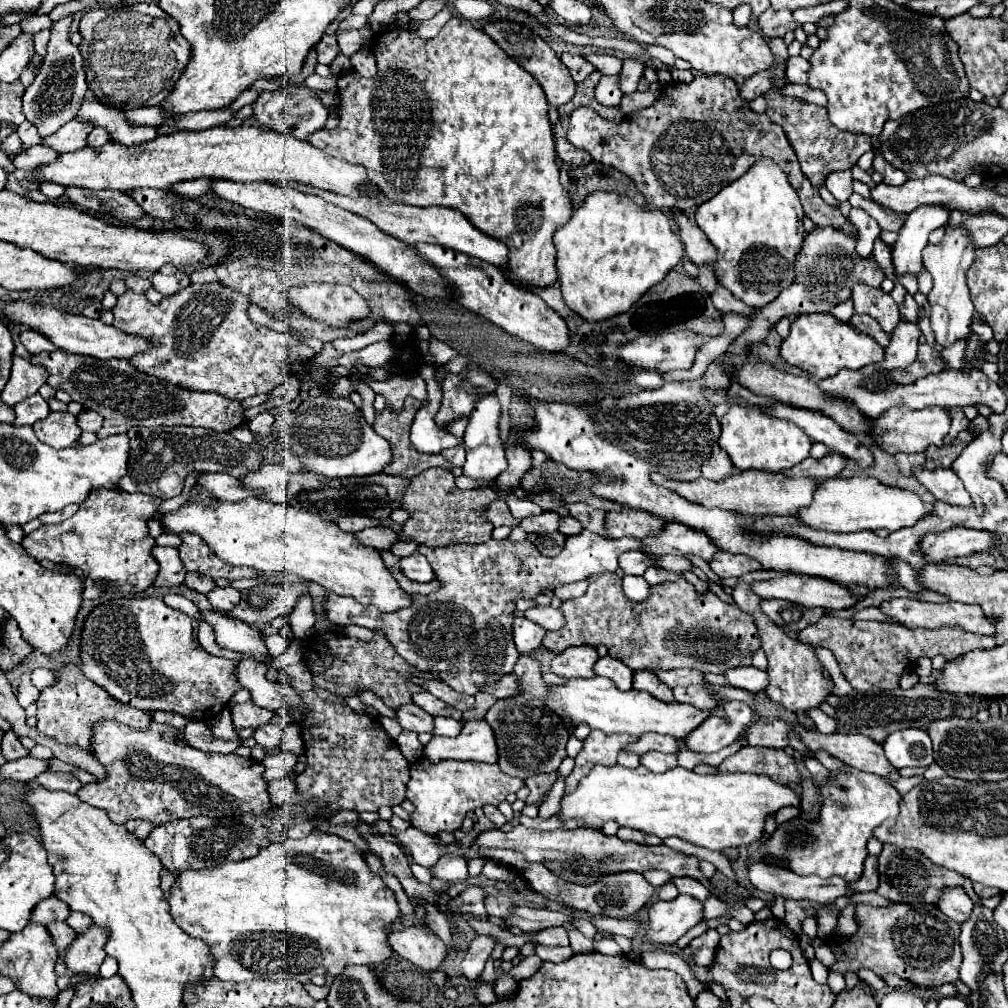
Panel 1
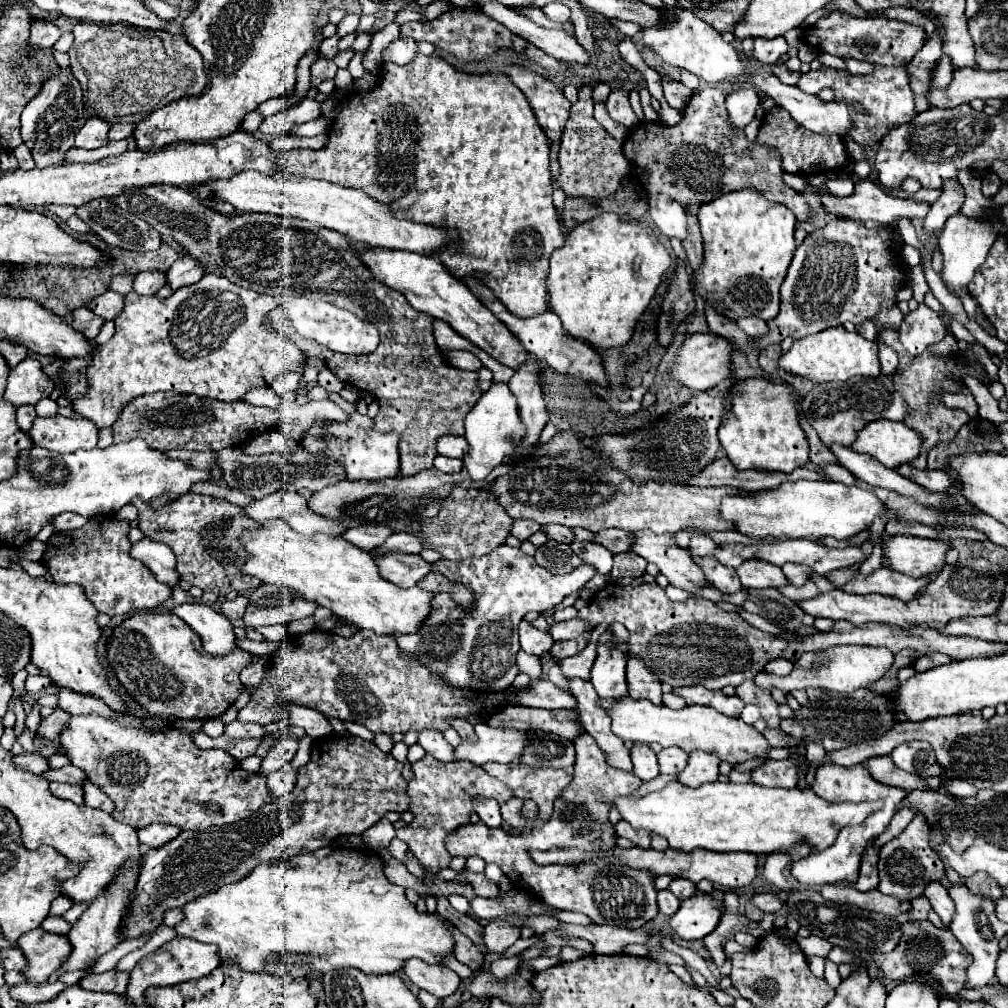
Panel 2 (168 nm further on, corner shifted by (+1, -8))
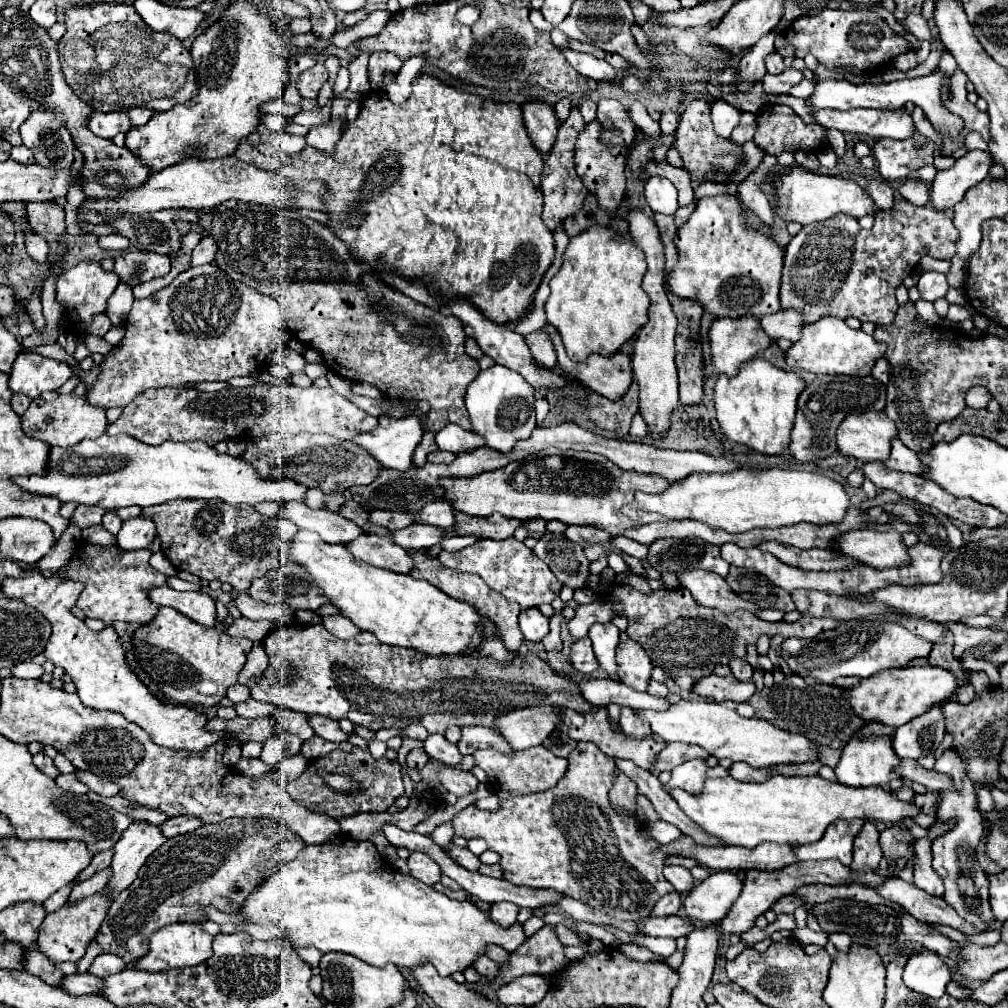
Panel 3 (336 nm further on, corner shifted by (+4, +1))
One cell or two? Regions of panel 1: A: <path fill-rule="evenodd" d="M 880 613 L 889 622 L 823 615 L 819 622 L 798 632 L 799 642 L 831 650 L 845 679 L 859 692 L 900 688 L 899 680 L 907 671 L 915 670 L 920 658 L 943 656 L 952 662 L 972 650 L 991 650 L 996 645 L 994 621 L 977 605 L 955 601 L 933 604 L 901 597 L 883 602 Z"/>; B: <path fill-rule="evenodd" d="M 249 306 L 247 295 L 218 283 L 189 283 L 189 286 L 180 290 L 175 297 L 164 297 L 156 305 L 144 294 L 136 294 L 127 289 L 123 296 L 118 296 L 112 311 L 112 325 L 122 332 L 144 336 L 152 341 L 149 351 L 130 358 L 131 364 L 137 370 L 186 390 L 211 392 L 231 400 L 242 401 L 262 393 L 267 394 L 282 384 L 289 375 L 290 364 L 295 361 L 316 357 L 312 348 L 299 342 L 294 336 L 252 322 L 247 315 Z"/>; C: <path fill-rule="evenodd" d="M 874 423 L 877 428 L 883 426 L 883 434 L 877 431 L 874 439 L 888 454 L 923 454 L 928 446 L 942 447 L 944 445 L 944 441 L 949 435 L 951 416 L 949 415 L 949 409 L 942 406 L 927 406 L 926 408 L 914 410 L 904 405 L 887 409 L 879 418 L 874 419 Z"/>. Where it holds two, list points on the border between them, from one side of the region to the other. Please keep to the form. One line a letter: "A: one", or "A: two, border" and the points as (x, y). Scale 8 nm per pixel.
A: two, border (889, 622), (911, 628), (959, 625), (971, 632), (993, 636)
B: one
C: one

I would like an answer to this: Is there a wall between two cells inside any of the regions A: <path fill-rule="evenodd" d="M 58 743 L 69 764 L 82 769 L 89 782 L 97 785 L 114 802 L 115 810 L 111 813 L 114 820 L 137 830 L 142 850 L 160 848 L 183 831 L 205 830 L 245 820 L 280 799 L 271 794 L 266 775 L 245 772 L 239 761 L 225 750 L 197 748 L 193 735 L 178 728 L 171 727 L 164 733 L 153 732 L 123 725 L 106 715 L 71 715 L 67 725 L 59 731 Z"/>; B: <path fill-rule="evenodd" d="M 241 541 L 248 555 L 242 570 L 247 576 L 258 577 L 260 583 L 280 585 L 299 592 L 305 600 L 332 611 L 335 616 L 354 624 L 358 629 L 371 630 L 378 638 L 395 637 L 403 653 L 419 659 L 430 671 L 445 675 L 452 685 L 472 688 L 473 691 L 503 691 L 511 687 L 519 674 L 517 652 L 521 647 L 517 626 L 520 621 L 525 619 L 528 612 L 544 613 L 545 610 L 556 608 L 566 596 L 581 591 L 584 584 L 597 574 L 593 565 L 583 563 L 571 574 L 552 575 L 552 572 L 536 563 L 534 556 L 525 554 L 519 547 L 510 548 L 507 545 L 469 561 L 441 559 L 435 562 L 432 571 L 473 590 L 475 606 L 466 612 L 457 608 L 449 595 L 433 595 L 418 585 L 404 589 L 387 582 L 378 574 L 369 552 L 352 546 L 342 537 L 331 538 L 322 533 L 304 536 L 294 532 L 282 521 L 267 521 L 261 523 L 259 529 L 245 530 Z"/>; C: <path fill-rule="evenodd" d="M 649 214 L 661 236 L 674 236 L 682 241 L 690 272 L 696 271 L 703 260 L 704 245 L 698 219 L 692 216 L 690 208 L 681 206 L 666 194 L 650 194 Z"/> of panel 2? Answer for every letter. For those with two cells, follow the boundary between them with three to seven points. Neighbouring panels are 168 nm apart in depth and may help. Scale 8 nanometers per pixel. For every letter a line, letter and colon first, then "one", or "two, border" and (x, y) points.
A: two, border (137, 830), (150, 823), (164, 822), (177, 825), (182, 831)
B: two, border (435, 595), (432, 600), (431, 612), (417, 631), (415, 633), (398, 634), (395, 637)
C: two, border (684, 207), (687, 233), (682, 241)

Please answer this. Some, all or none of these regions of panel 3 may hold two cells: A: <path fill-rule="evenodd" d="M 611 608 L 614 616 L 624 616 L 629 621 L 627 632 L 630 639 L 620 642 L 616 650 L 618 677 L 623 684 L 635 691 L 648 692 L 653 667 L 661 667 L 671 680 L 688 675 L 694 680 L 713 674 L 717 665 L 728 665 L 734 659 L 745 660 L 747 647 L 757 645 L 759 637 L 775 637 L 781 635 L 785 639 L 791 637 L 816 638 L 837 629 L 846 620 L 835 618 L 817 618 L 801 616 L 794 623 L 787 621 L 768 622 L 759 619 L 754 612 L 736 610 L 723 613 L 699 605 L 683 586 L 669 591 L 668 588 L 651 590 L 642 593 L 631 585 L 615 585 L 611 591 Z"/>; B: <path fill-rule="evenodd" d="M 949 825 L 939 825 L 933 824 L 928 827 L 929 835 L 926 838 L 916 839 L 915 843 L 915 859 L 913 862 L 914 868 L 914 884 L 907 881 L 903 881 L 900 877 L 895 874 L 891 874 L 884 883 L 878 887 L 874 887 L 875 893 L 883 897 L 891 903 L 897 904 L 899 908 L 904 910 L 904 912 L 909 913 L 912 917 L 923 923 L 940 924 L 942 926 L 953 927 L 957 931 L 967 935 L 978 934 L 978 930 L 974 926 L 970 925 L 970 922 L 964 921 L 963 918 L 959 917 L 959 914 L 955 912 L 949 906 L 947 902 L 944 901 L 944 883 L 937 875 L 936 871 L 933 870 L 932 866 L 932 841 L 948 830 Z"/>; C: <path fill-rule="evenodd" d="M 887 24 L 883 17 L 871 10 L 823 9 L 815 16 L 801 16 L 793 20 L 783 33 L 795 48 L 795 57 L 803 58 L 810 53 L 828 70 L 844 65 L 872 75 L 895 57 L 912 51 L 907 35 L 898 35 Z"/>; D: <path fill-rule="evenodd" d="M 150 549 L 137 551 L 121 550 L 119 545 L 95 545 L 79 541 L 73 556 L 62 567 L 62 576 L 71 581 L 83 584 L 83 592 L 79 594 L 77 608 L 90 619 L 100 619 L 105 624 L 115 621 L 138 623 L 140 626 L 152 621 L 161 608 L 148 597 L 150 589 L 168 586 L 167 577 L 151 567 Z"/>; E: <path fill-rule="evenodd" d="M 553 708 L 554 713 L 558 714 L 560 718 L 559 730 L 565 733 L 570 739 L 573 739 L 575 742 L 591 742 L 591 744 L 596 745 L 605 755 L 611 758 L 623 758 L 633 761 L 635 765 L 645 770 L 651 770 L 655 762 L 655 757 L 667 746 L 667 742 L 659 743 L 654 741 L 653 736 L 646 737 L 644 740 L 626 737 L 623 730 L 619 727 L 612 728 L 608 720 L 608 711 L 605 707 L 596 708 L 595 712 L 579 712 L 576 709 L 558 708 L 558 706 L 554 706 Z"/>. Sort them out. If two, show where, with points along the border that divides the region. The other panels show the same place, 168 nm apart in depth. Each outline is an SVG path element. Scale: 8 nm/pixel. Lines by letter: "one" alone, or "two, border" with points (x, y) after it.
A: two, border (630, 639), (636, 641), (642, 647), (653, 666)
B: two, border (913, 884), (931, 895), (941, 898)
C: one
D: one
E: one

